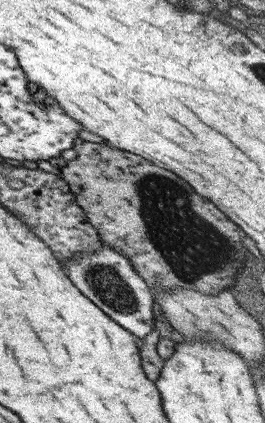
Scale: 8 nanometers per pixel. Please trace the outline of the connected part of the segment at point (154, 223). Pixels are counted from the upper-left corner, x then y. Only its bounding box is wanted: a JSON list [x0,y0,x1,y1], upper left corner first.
[58,138,248,295]

